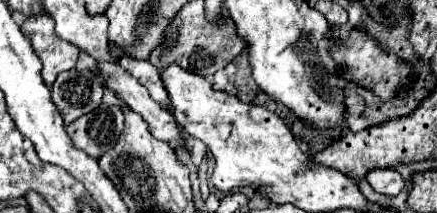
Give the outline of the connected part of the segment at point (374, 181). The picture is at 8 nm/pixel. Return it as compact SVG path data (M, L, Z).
M375 169L375 171L369 171L367 173L367 181L369 181L369 185L377 193L391 195L391 197L399 195L403 191L403 187L405 187L405 179L395 169Z

